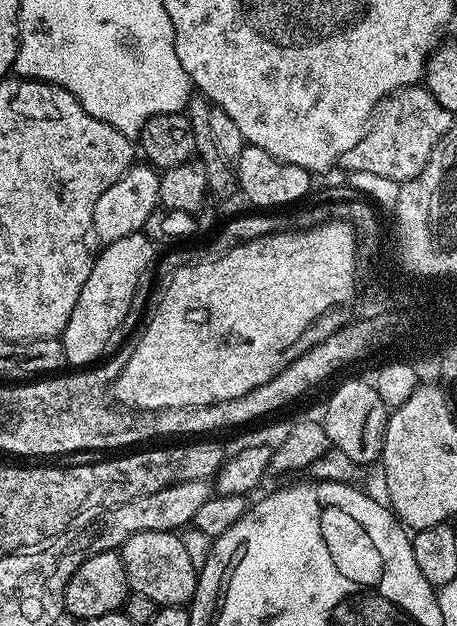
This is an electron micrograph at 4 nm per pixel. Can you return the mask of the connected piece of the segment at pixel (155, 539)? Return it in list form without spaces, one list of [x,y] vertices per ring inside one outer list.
[[[175,532],[133,534],[121,546],[123,566],[131,592],[145,594],[156,606],[190,605],[195,598],[197,569],[185,550],[182,535]]]

